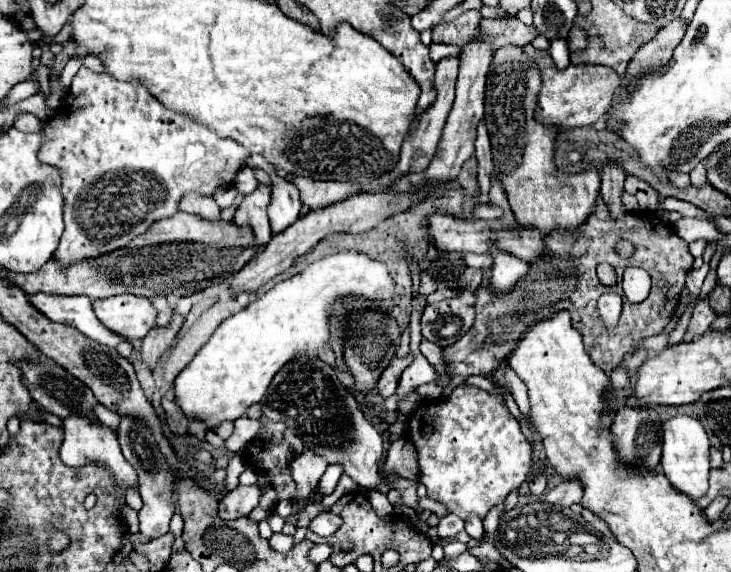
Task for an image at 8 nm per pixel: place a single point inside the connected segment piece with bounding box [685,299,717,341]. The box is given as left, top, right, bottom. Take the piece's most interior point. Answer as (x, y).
(702, 314)

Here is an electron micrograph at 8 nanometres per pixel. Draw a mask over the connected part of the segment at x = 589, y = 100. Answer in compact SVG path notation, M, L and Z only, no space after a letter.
M537 49L535 63L541 71L541 91L537 95L535 121L553 127L583 127L593 125L607 113L611 107L611 91L619 89L621 77L607 67L573 67L569 65L565 71L559 71L549 55L549 51Z

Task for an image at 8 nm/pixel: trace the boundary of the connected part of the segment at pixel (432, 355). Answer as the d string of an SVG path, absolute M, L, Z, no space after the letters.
M421 339L421 353L427 357L427 361L435 367L435 371L439 375L447 375L447 371L443 371L443 359L441 359L441 347L427 341L427 339Z

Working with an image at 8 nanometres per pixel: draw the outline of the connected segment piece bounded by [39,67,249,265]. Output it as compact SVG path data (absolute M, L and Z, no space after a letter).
M87 67L77 71L65 107L57 109L55 117L45 123L43 131L47 141L39 151L39 161L59 167L63 179L65 231L55 251L55 259L59 259L61 265L125 247L135 235L147 231L153 221L177 213L179 201L185 193L197 191L213 195L219 187L231 185L249 159L249 153L233 139L221 139L193 119L169 111L135 79L119 81L107 73L93 73Z

